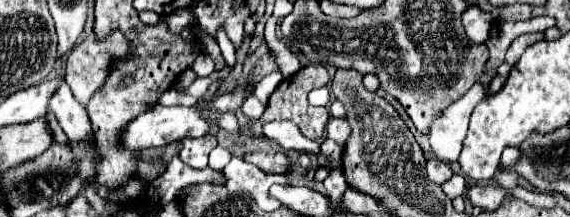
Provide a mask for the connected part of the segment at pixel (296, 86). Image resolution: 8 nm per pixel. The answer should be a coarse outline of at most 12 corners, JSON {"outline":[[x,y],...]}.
{"outline":[[322,63],[302,67],[272,93],[260,123],[290,119],[320,139],[330,119],[308,93],[330,75]]}

